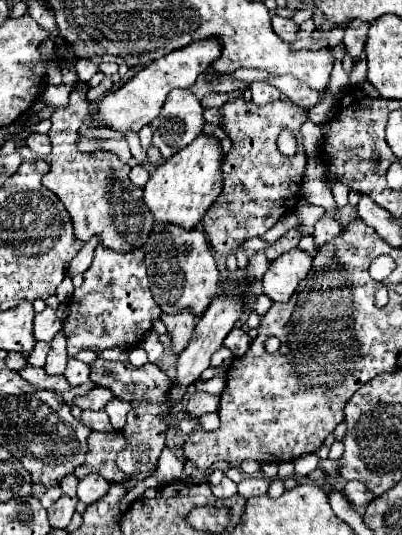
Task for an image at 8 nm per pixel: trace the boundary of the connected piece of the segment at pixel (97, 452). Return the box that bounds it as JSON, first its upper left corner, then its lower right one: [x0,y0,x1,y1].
[75,431,135,489]

